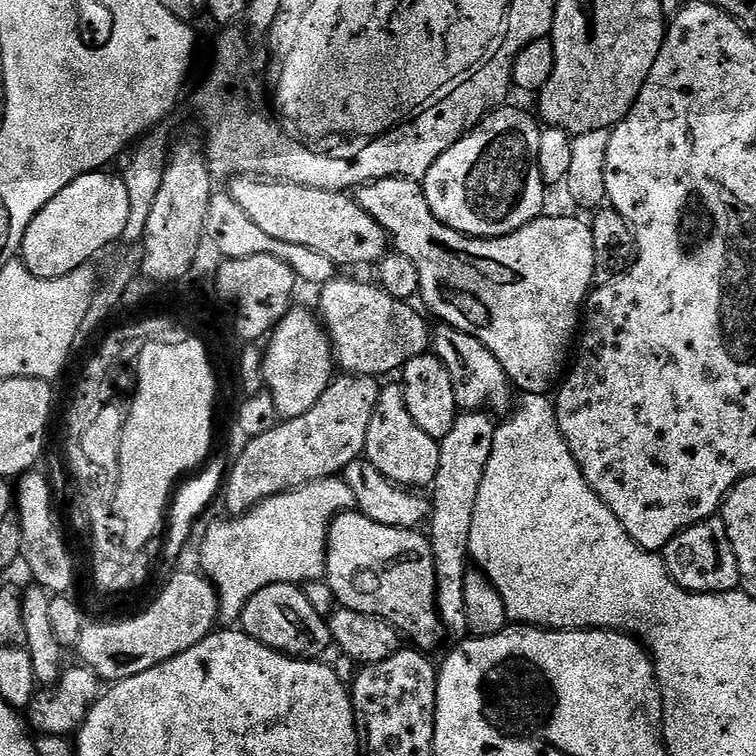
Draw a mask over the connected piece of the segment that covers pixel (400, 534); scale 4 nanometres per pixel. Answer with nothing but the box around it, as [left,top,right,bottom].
[326,510,446,654]

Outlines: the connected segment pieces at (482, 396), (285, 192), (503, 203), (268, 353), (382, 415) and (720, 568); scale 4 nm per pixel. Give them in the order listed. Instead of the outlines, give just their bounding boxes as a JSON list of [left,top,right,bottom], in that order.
[[430,323,513,413],[230,174,390,266],[422,107,545,240],[264,306,334,420],[364,383,440,490],[662,518,741,592]]

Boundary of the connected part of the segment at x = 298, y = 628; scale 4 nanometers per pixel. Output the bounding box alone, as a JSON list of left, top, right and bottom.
[238,584,333,660]

